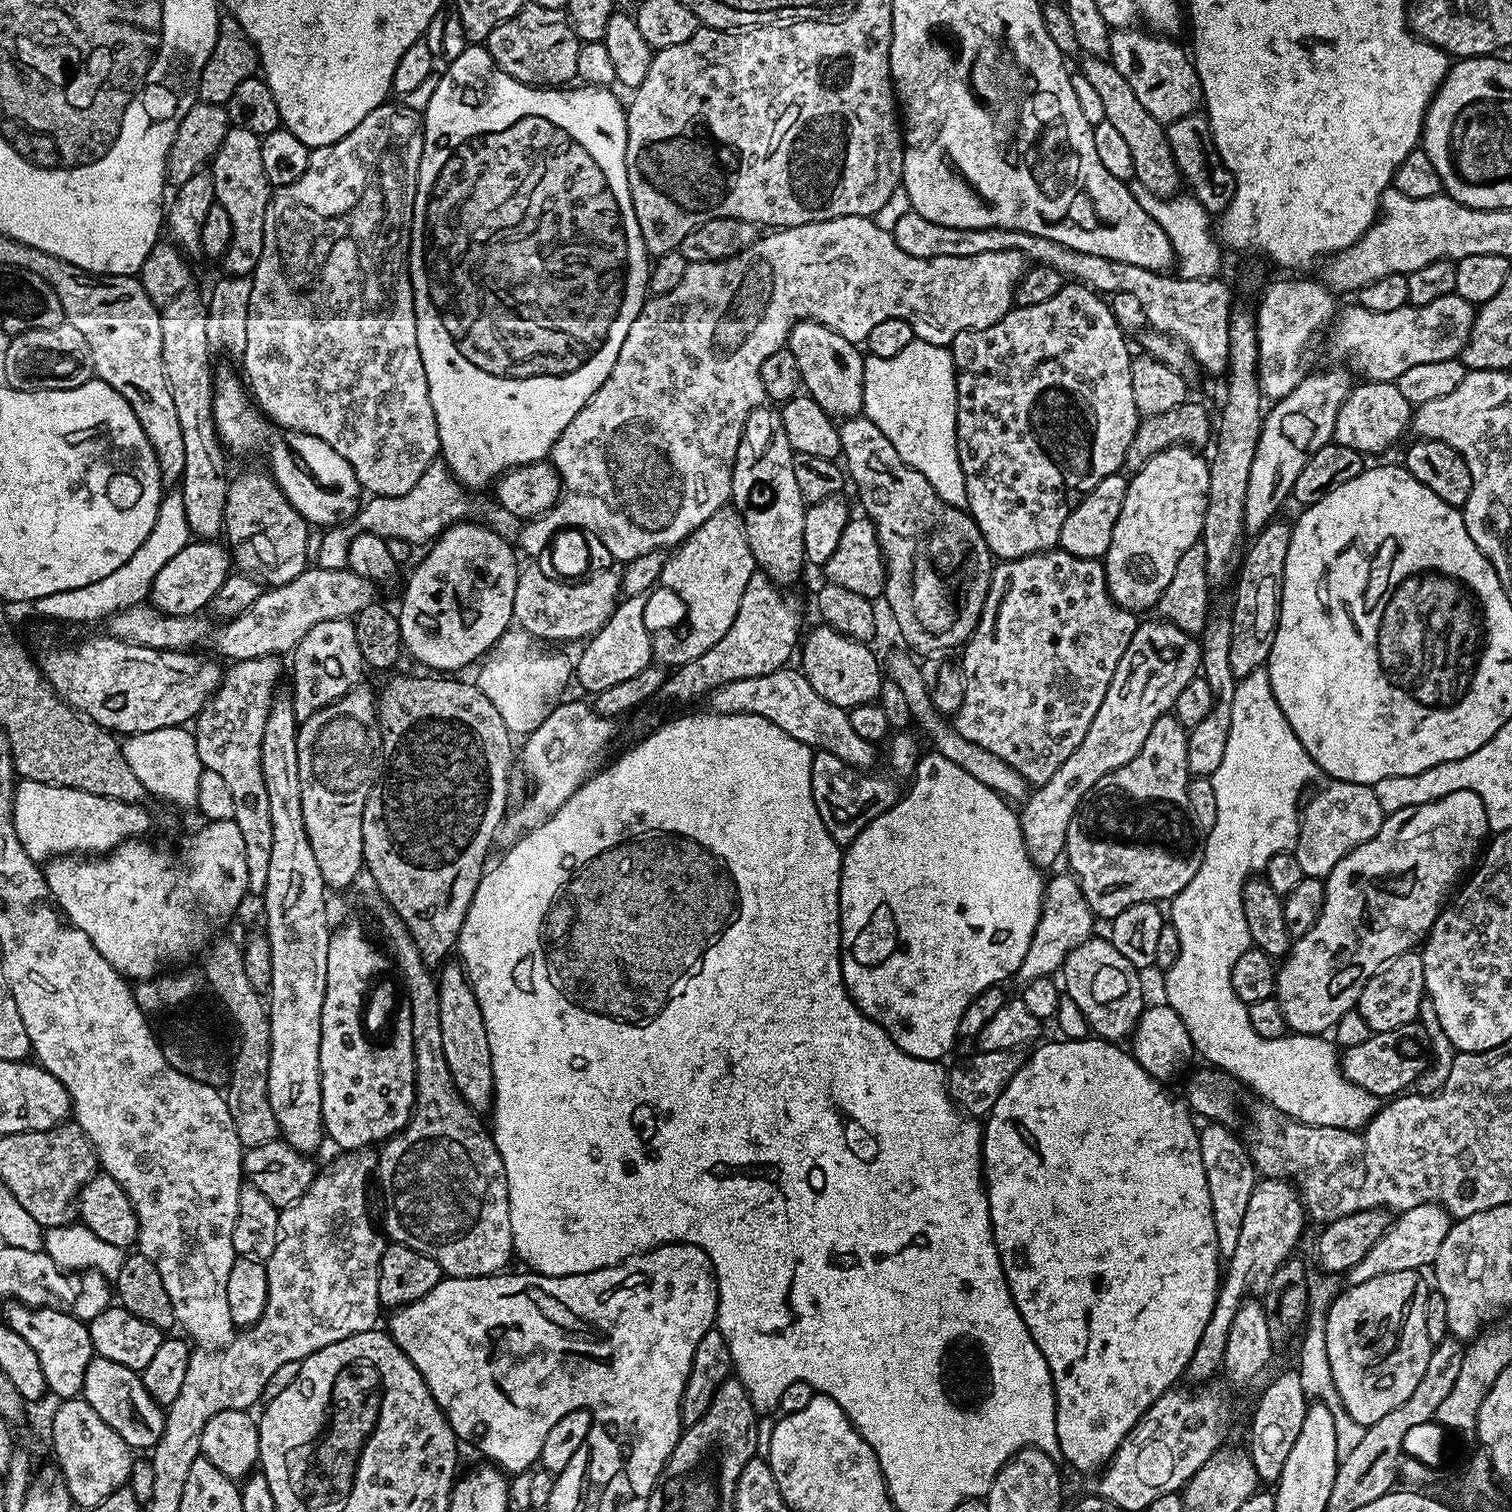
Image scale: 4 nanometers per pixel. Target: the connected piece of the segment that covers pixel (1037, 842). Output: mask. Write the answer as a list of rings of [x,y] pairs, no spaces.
[[[1163,618],[1155,619],[1148,620],[1145,624],[1144,621],[1137,623],[1134,638],[1130,638],[1130,646],[1126,646],[1126,654],[1122,654],[1122,662],[1118,662],[1118,670],[1114,670],[1114,678],[1110,678],[1106,698],[1102,698],[1102,706],[1098,706],[1098,714],[1094,714],[1094,722],[1090,722],[1086,738],[1082,738],[1074,754],[1070,754],[1070,758],[1066,758],[1066,762],[1062,762],[1062,766],[1054,770],[1054,778],[1039,785],[1028,799],[1023,801],[1019,809],[1020,830],[1026,842],[1026,854],[1030,854],[1036,867],[1041,870],[1047,870],[1056,859],[1064,856],[1066,830],[1070,830],[1070,818],[1074,818],[1090,786],[1094,786],[1098,778],[1110,774],[1110,770],[1118,770],[1118,766],[1130,762],[1130,758],[1134,758],[1134,754],[1142,750],[1142,742],[1146,742],[1154,722],[1175,709],[1178,694],[1182,694],[1186,682],[1193,680],[1200,672],[1199,639],[1188,632],[1178,630],[1178,626],[1169,624]]]

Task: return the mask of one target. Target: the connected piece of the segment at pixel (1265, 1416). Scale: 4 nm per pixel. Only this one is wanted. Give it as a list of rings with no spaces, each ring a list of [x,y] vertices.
[[[1299,1371],[1284,1372],[1265,1386],[1264,1393],[1252,1412],[1252,1441],[1246,1444],[1246,1451],[1254,1462],[1254,1470],[1265,1485],[1275,1485],[1280,1479],[1282,1466],[1286,1466],[1286,1457],[1290,1455],[1302,1430],[1302,1418],[1306,1416],[1309,1403],[1302,1390]]]

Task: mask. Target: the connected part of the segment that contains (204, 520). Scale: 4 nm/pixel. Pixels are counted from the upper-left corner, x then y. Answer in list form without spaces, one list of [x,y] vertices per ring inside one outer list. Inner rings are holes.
[[[157,242],[152,247],[138,279],[150,302],[154,302],[162,322],[162,366],[166,370],[166,382],[170,386],[186,449],[186,466],[178,485],[182,504],[186,506],[186,522],[193,537],[215,541],[224,531],[230,471],[224,458],[226,449],[216,434],[216,380],[212,376],[214,353],[207,338],[208,309],[205,297],[200,297],[200,288],[192,277],[192,268],[184,261],[185,253],[175,243],[164,243]]]

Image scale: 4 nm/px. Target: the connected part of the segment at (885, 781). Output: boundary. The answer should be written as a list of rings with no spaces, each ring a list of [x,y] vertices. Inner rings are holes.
[[[816,752],[812,758],[812,773],[810,774],[810,786],[812,787],[812,797],[814,806],[818,806],[818,818],[822,818],[822,826],[834,838],[834,842],[841,846],[847,846],[854,842],[854,838],[865,828],[874,822],[886,810],[890,810],[896,805],[898,791],[896,784],[888,776],[868,776],[872,774],[861,774],[859,771],[850,770],[842,758],[834,758],[834,754],[829,752]]]

